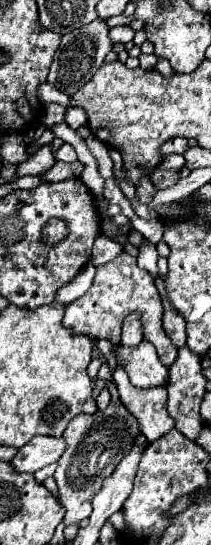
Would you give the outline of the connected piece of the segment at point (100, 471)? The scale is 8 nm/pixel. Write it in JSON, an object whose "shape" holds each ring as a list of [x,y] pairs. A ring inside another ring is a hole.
{"shape":[[[111,384],[109,388],[113,388],[113,400],[109,408],[103,412],[99,410],[97,414],[75,416],[63,434],[67,450],[59,460],[55,476],[61,478],[61,506],[65,508],[65,528],[71,524],[79,524],[83,518],[89,518],[95,492],[99,492],[103,480],[115,470],[115,464],[119,464],[119,460],[131,450],[137,434],[141,432],[137,420],[121,404],[115,384]]]}

